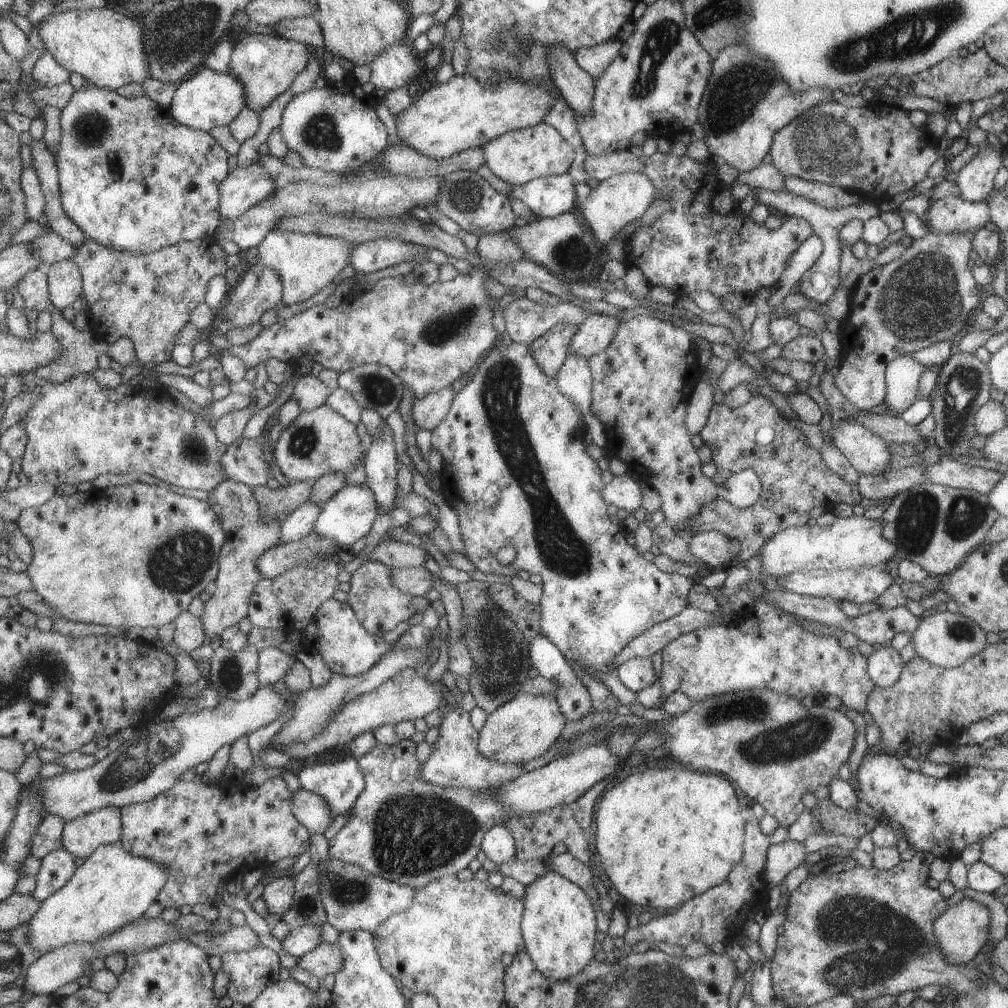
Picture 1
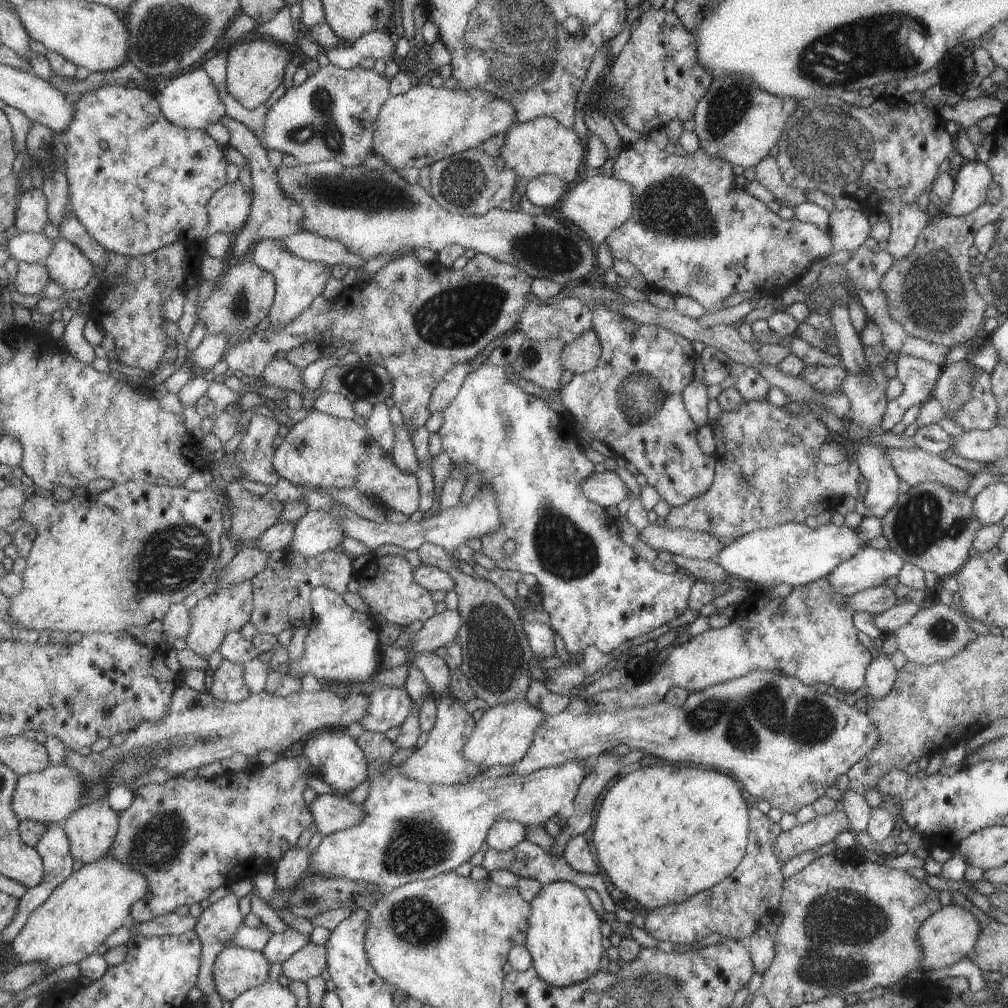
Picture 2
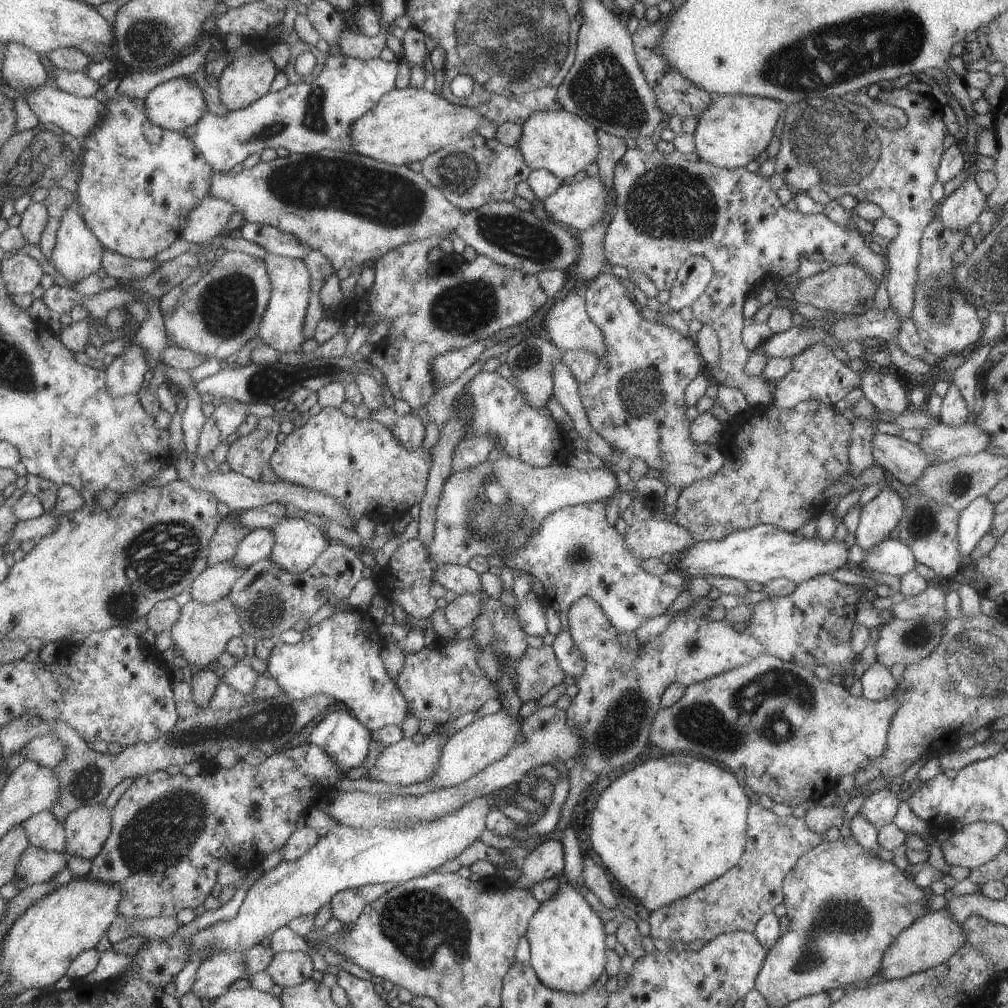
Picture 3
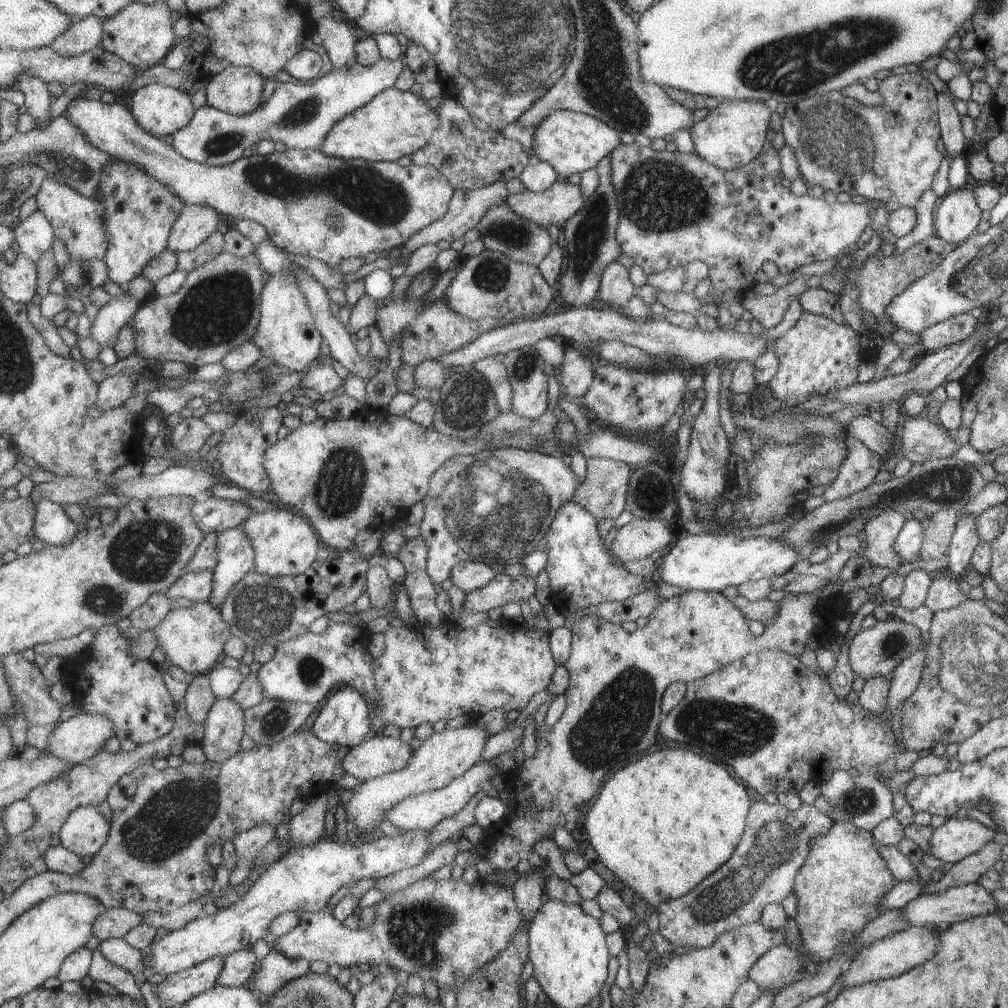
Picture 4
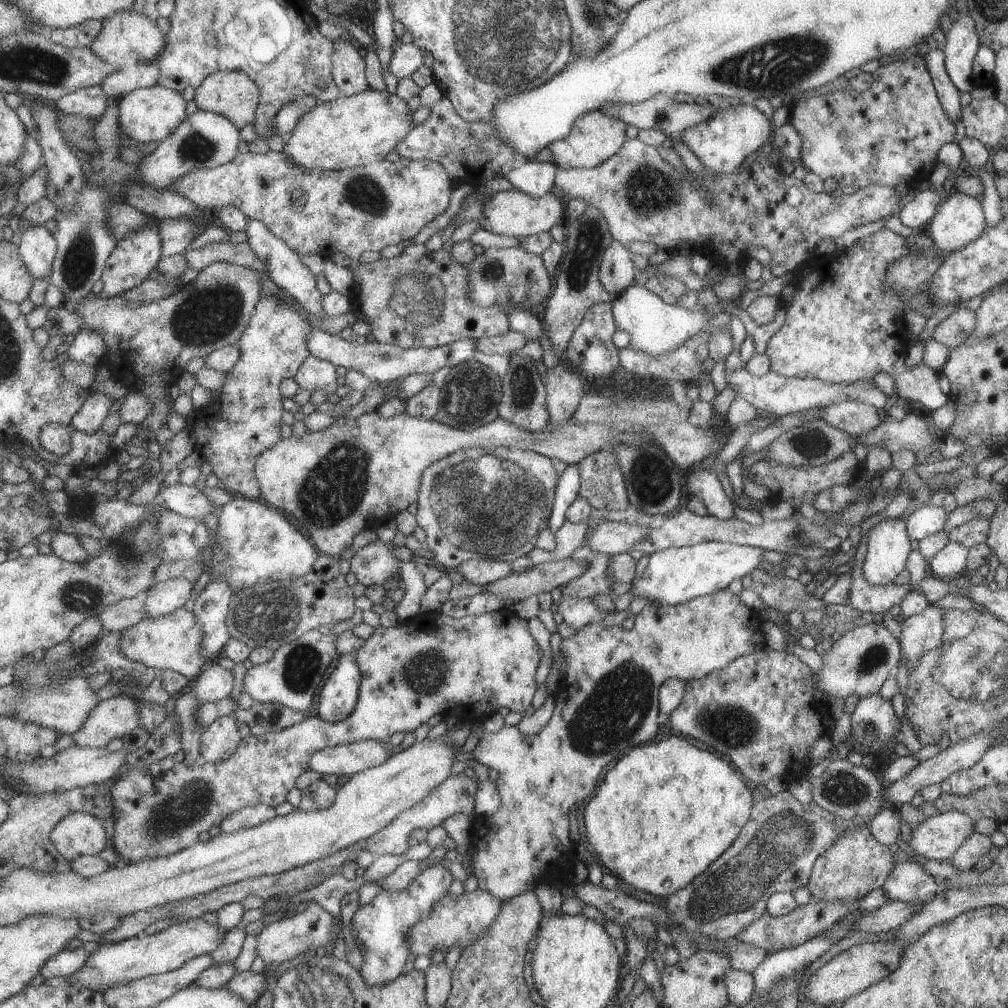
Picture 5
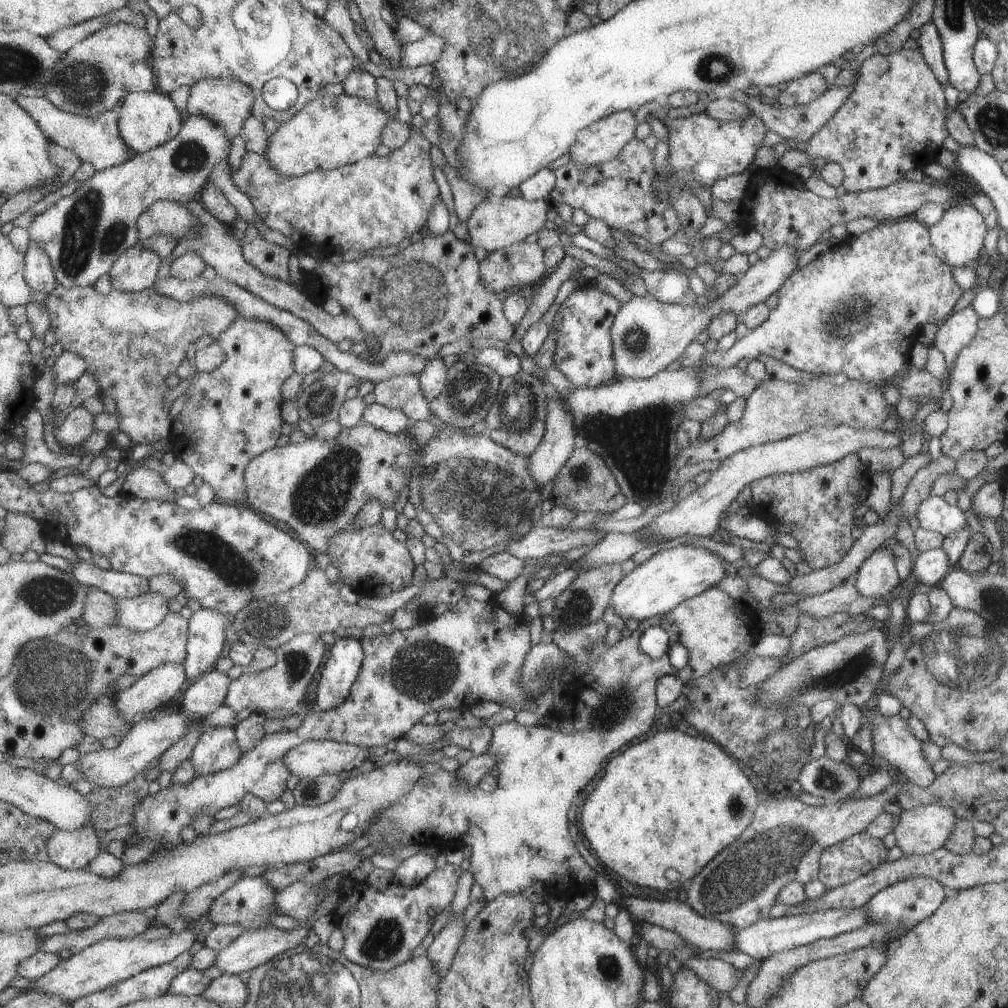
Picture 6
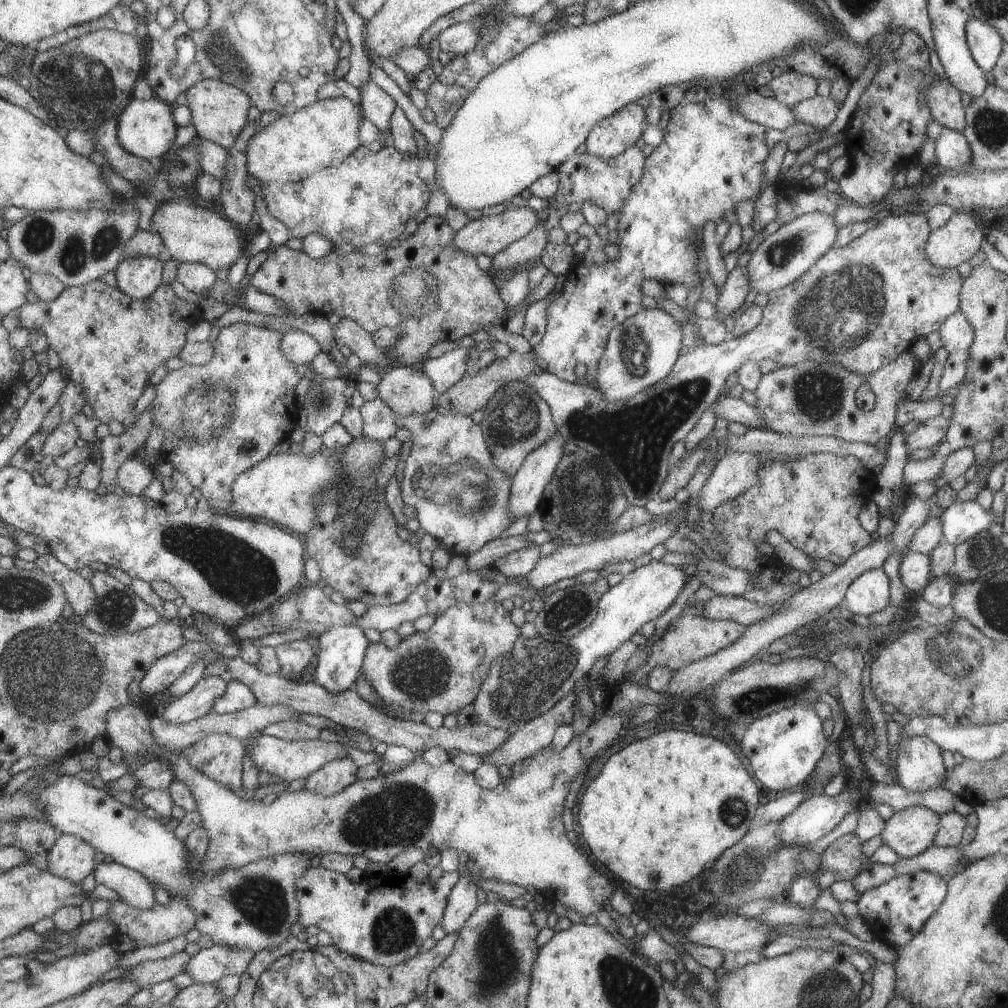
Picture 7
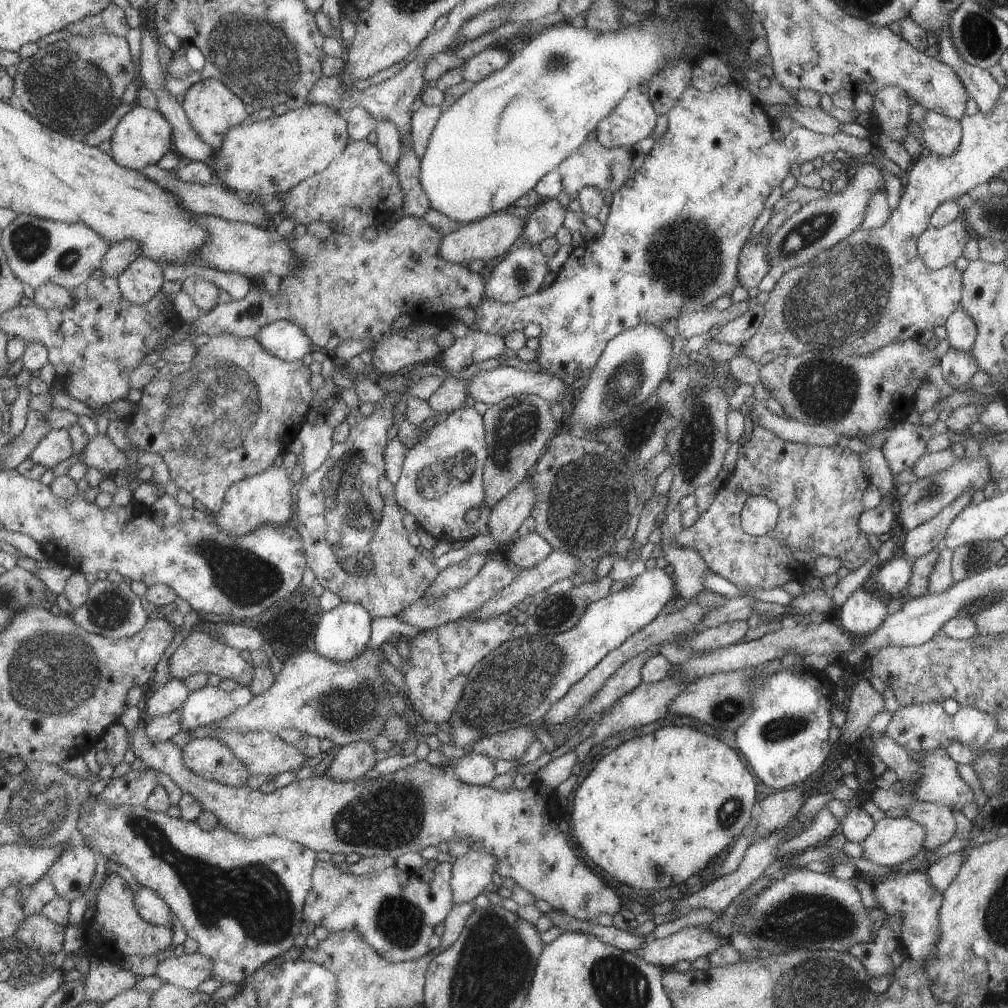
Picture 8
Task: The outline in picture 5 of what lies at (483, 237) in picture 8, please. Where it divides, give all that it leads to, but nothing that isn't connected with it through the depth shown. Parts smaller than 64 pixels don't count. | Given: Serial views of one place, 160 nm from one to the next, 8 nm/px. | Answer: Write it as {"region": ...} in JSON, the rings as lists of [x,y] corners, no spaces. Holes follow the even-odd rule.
{"region":[[[517,189],[501,191],[489,196],[482,206],[482,213],[477,218],[478,228],[505,236],[526,237],[543,231],[548,231],[553,225],[559,225],[563,216],[563,202],[547,192],[540,197],[529,196]]]}

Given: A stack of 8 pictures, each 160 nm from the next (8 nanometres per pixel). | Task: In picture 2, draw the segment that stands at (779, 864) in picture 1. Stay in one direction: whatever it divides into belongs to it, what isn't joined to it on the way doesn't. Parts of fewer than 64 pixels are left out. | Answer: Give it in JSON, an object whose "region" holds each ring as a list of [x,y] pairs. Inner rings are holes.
{"region":[[[839,802],[835,803],[831,814],[818,814],[805,824],[795,824],[782,832],[774,844],[779,860],[786,863],[794,856],[809,852],[833,841],[840,832],[848,830],[847,816]]]}

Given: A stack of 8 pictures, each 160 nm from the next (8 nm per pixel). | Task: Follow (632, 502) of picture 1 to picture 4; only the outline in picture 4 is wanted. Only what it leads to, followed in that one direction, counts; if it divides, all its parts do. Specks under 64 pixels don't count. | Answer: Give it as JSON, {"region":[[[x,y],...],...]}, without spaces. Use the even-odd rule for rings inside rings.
{"region":[[[495,447],[495,448],[483,448],[474,455],[453,455],[450,459],[447,459],[433,475],[430,476],[429,490],[426,492],[425,498],[422,503],[424,506],[424,515],[421,523],[419,524],[420,537],[426,546],[426,565],[425,572],[434,584],[439,584],[450,576],[454,564],[462,561],[479,561],[480,563],[495,563],[501,568],[509,566],[509,564],[515,564],[515,562],[522,562],[523,557],[533,552],[538,548],[538,544],[546,536],[546,532],[549,530],[550,524],[554,520],[554,516],[559,507],[566,501],[571,500],[574,492],[580,486],[581,480],[574,475],[574,472],[565,466],[561,459],[538,453],[537,451],[526,451],[523,449],[516,449],[515,447]]]}

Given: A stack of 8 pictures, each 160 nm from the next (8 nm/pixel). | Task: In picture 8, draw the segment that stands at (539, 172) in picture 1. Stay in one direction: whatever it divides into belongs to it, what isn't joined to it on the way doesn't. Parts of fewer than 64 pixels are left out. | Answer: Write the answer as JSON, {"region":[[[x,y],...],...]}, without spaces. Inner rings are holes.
{"region":[[[631,89],[622,97],[621,102],[606,118],[599,122],[596,131],[596,140],[605,148],[633,147],[635,143],[652,134],[655,126],[655,108],[646,94],[637,89]]]}

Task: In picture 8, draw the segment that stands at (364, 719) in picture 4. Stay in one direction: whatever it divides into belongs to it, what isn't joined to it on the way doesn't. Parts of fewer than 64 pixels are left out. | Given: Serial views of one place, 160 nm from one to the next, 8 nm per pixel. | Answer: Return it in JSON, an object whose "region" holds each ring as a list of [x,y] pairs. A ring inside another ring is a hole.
{"region":[[[340,603],[332,610],[321,612],[317,630],[313,636],[314,651],[327,659],[340,663],[354,659],[366,648],[369,636],[371,636],[369,627],[371,620],[370,613],[357,603]]]}

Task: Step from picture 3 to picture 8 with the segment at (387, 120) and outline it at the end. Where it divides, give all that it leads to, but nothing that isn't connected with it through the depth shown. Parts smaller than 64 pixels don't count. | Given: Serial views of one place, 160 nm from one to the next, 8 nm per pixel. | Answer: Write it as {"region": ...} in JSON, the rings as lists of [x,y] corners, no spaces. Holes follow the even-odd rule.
{"region":[[[303,105],[295,110],[288,110],[284,114],[271,115],[252,123],[243,122],[237,127],[231,127],[223,137],[222,146],[215,151],[209,166],[213,168],[215,182],[231,189],[238,194],[260,196],[281,196],[289,192],[291,187],[301,183],[307,177],[320,173],[328,167],[334,156],[337,156],[350,140],[346,131],[346,120],[336,109],[325,105]]]}

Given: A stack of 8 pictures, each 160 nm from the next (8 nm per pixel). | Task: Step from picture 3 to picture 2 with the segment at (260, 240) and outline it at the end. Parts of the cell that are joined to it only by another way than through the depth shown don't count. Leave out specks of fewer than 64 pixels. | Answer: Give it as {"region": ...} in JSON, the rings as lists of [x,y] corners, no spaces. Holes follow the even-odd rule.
{"region":[[[308,231],[295,232],[291,236],[279,238],[279,242],[293,256],[311,262],[327,264],[328,267],[345,264],[345,266],[356,270],[362,268],[366,262],[359,254],[349,252],[337,240],[319,237]]]}

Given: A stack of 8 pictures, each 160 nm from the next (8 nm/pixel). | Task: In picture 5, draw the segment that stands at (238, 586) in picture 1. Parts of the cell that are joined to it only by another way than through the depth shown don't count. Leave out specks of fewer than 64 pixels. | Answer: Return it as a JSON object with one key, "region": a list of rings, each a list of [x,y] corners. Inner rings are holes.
{"region":[[[177,607],[171,614],[147,617],[123,631],[122,651],[125,656],[144,662],[156,671],[171,669],[191,682],[209,662],[202,652],[202,624],[193,612]]]}

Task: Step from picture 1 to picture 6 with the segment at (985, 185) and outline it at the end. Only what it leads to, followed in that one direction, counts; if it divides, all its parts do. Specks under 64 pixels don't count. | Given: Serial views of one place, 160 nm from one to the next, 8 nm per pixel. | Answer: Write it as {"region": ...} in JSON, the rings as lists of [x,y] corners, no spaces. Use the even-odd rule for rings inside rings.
{"region":[[[962,200],[955,206],[950,206],[943,211],[941,218],[932,224],[928,231],[930,233],[930,243],[934,247],[935,256],[939,257],[946,265],[964,266],[965,262],[973,261],[977,256],[983,234],[985,234],[985,224],[981,214],[969,202]]]}

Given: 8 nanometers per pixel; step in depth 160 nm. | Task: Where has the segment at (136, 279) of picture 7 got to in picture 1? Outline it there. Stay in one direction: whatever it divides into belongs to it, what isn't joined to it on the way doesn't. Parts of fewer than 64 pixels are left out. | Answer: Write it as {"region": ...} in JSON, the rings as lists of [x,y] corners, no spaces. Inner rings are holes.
{"region":[[[97,85],[81,86],[73,92],[70,101],[62,110],[62,141],[58,152],[58,169],[60,172],[60,188],[65,212],[86,232],[89,239],[114,248],[118,251],[147,254],[154,253],[179,241],[192,241],[193,238],[211,237],[218,228],[221,214],[218,212],[218,187],[229,174],[227,170],[228,154],[207,131],[200,131],[179,124],[171,116],[171,109],[165,108],[147,95],[126,98],[116,91],[98,87]]]}

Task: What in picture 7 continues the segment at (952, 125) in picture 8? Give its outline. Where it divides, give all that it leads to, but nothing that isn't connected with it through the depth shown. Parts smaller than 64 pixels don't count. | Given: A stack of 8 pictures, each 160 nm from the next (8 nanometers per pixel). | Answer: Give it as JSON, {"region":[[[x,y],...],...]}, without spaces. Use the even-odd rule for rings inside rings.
{"region":[[[941,127],[938,138],[934,140],[934,153],[937,167],[943,171],[963,171],[972,162],[972,152],[964,134],[945,127]]]}

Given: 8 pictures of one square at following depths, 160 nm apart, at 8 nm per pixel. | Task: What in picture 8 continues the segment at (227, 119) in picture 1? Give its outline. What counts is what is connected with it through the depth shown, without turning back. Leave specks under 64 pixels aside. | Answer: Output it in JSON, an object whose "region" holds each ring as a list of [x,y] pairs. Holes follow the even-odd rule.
{"region":[[[133,104],[133,108],[121,119],[111,140],[111,154],[124,167],[142,171],[156,165],[171,148],[171,121],[157,109]]]}

